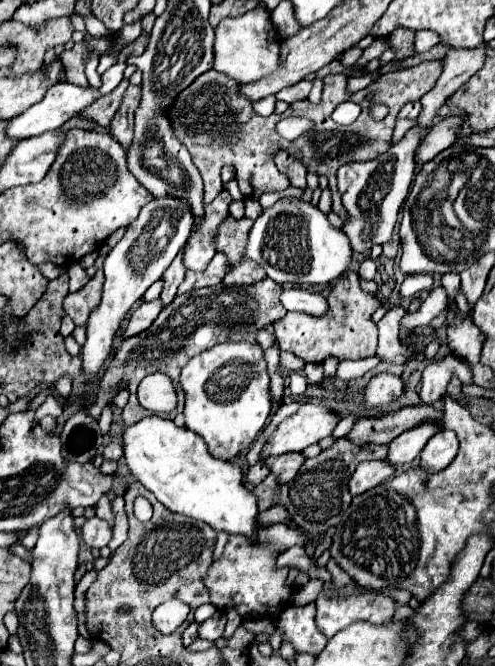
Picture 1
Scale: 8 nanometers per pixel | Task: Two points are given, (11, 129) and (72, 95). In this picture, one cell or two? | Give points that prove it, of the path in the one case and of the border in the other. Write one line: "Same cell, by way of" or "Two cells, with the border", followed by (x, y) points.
Same cell, by way of (41, 111)

